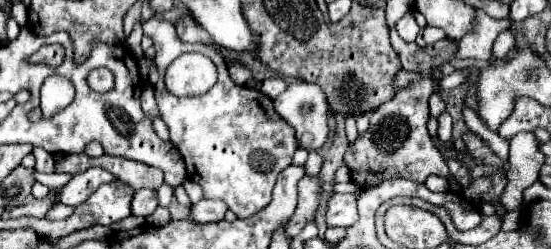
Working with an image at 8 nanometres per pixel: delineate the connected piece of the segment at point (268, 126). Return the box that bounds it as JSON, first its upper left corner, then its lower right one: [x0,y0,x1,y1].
[142,16,298,218]

